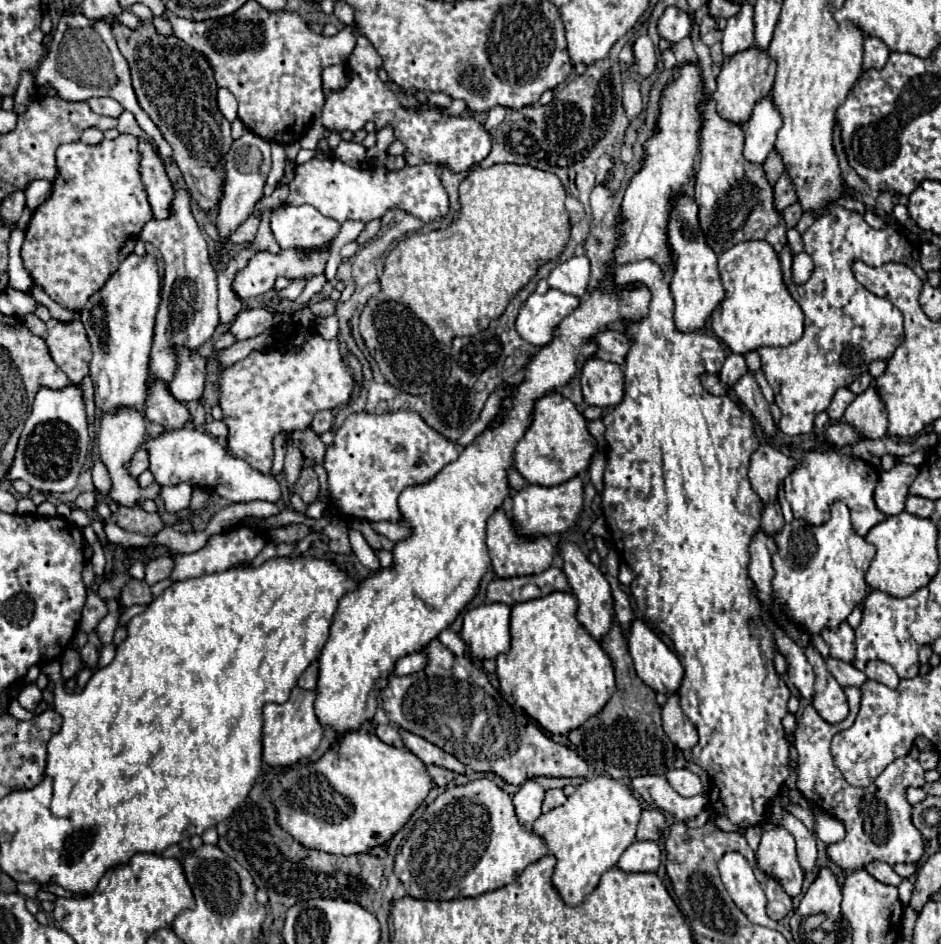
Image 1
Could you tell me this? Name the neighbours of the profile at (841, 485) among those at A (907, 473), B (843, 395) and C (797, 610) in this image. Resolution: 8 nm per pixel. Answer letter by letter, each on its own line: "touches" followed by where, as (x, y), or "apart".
A: touches (873, 498)
B: apart
C: touches (829, 516)

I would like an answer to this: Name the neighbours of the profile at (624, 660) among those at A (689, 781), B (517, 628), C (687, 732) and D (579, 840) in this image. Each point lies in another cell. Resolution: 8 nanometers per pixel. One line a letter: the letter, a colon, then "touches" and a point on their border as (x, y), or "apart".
A: touches (675, 768)
B: touches (614, 687)
C: touches (667, 735)
D: touches (608, 774)

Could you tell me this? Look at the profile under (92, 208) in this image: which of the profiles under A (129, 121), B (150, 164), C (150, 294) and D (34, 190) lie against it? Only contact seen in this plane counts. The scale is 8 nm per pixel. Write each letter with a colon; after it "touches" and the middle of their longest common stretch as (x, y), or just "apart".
A: touches (131, 135)
B: touches (143, 180)
C: touches (105, 282)
D: touches (45, 198)

